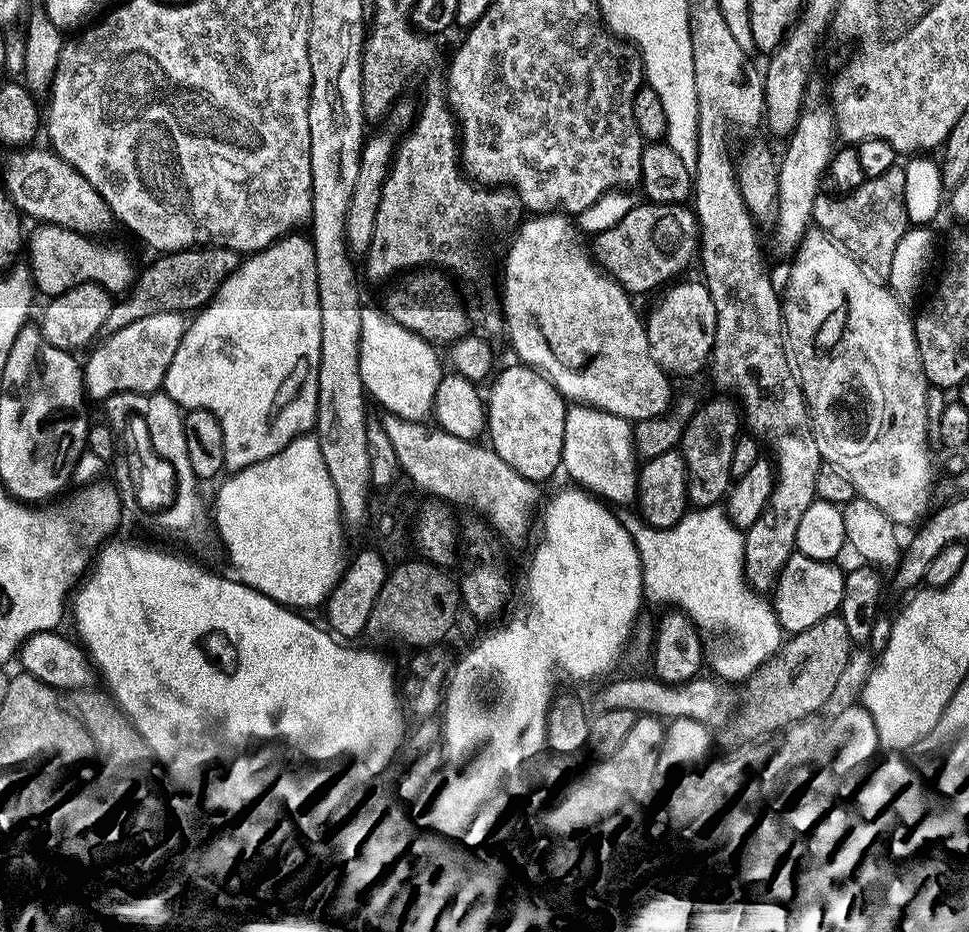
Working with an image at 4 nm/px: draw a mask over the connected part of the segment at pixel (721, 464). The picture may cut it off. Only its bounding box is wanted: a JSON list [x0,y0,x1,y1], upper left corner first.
[678,394,742,508]

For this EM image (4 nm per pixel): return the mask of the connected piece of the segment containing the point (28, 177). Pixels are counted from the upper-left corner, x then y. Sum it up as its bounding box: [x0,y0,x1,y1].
[3,146,114,237]

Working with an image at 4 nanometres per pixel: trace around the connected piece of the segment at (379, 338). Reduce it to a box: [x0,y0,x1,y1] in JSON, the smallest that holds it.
[359,306,444,421]

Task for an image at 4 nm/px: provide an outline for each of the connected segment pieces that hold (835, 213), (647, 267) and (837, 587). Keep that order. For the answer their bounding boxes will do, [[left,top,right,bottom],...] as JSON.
[[812,164,910,278],[592,203,699,296],[770,550,845,634]]

